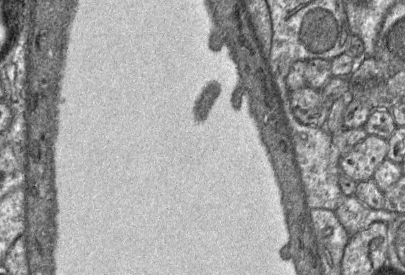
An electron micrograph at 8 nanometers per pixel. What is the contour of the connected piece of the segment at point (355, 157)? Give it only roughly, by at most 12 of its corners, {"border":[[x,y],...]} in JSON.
{"border":[[368,135],[340,160],[356,182],[373,178],[388,140]]}

